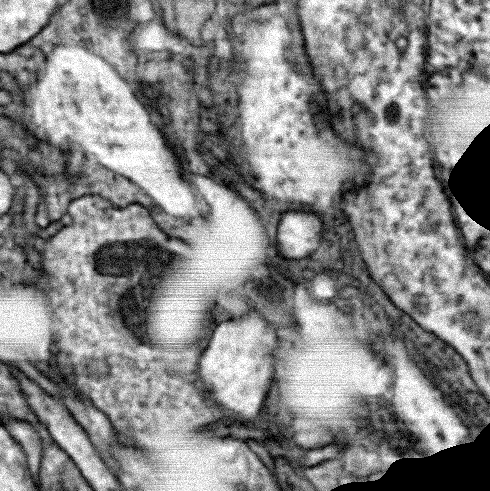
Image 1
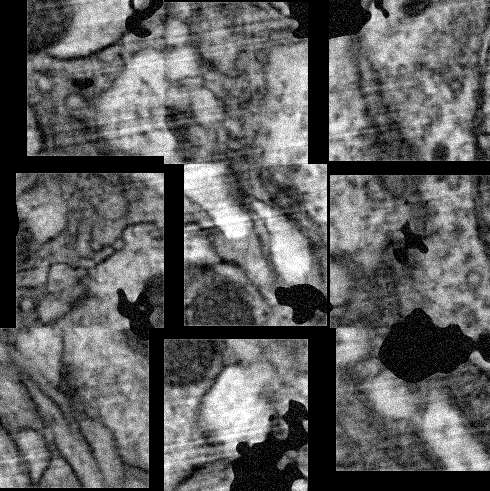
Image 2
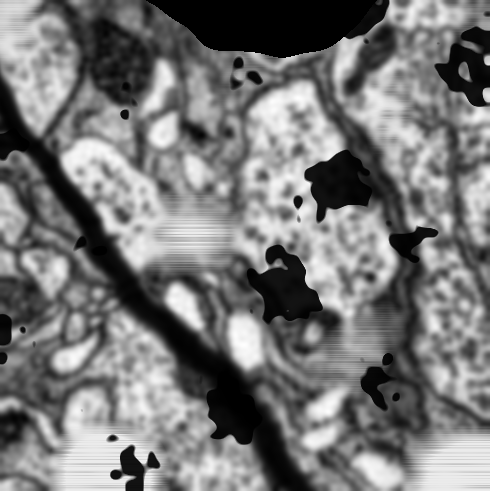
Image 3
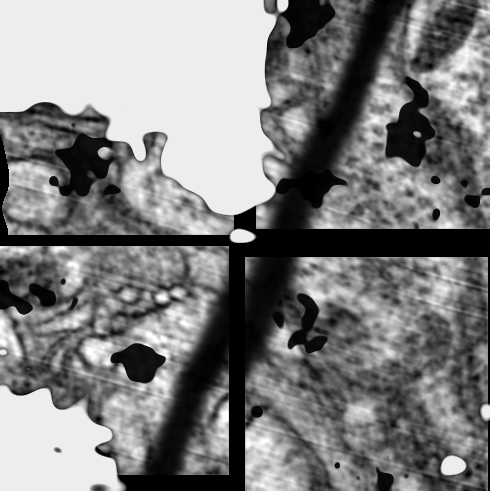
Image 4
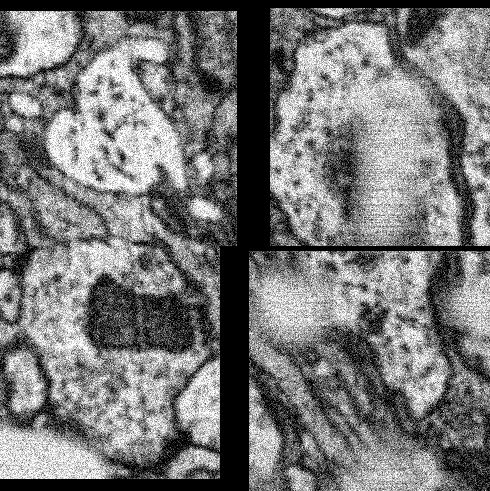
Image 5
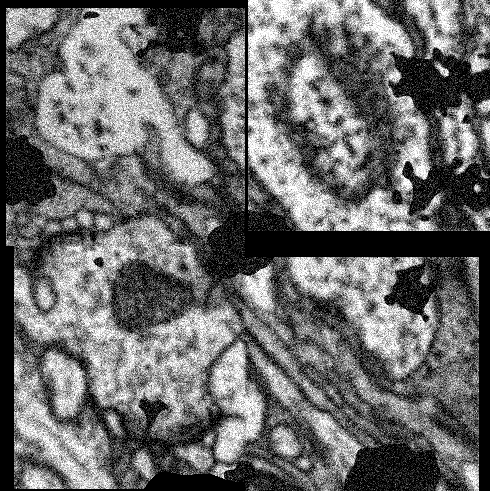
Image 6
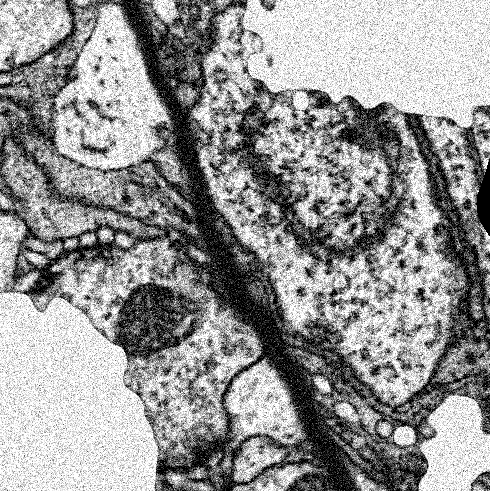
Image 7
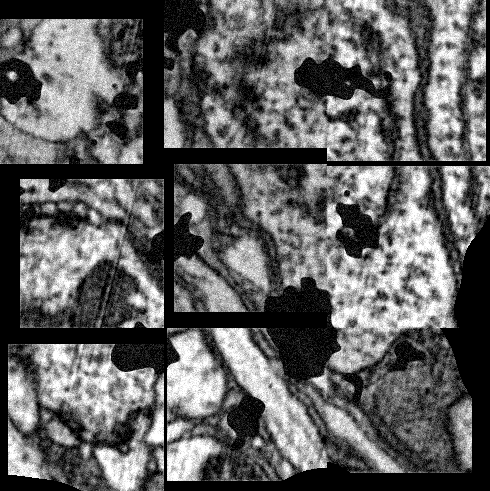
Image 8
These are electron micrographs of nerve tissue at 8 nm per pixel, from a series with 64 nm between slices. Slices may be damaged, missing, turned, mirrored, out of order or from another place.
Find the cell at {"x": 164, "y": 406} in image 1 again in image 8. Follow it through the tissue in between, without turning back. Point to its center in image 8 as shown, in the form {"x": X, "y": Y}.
{"x": 77, "y": 298}

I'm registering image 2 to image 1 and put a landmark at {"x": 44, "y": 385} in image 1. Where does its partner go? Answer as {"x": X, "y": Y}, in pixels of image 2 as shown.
{"x": 53, "y": 396}

